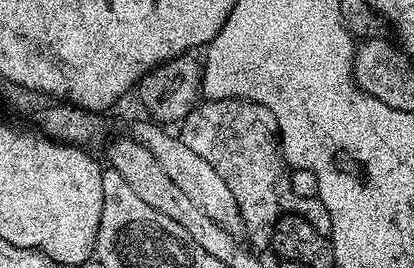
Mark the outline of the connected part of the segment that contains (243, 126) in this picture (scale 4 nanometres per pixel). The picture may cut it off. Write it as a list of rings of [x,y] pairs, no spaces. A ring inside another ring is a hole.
[[[239,97],[218,101],[205,99],[180,122],[179,129],[181,142],[191,147],[195,155],[207,159],[207,163],[223,175],[223,183],[231,187],[231,195],[235,195],[239,215],[245,224],[244,236],[249,236],[248,244],[254,250],[270,248],[275,223],[289,214],[305,217],[307,223],[317,228],[319,235],[329,237],[331,215],[327,215],[327,207],[323,207],[320,197],[300,197],[289,182],[290,170],[281,154],[277,120],[266,105],[242,101]]]

